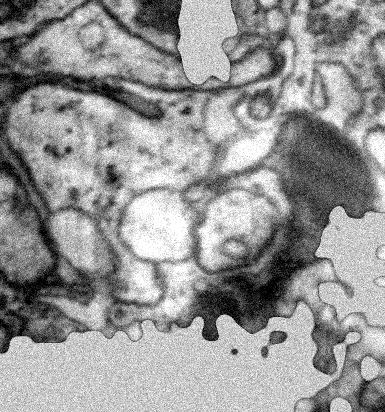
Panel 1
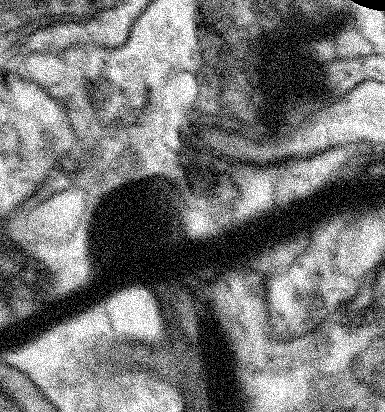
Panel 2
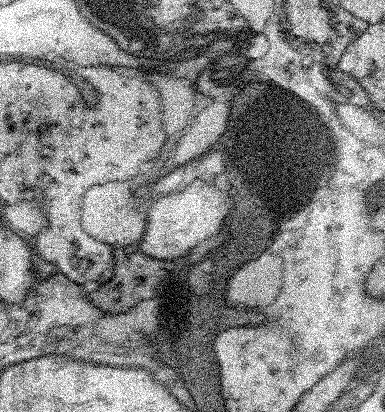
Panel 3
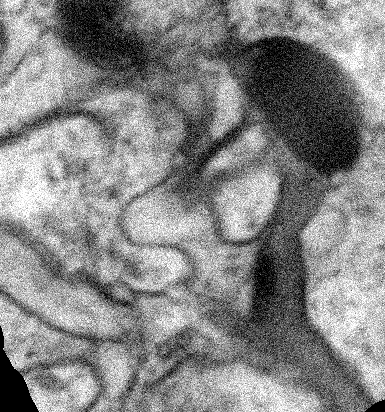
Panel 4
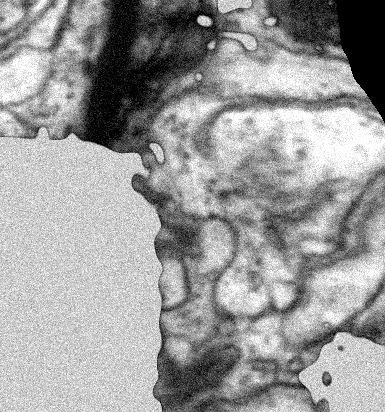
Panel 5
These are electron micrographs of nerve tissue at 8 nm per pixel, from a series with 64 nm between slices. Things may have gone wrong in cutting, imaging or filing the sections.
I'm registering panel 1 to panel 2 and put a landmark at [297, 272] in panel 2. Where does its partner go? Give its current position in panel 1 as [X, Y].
[127, 256]

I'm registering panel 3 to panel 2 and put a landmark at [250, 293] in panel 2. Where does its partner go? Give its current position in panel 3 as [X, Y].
[125, 261]

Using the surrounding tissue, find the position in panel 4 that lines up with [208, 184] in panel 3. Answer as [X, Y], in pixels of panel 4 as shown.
[260, 155]

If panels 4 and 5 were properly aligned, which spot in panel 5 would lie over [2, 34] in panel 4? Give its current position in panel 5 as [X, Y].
[271, 6]

